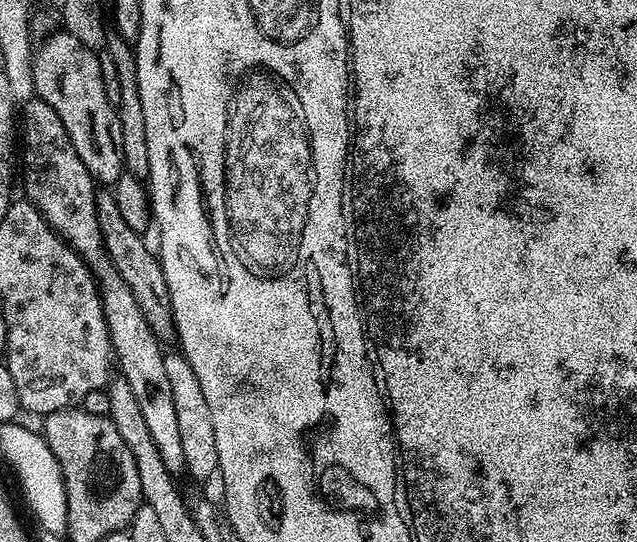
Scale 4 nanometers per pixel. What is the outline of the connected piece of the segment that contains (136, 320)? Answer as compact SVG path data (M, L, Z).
M34 98L24 108L25 121L22 124L20 121L19 124L20 131L21 128L25 131L24 199L31 201L41 211L45 221L85 259L85 263L93 271L93 277L101 289L105 321L113 343L113 355L120 379L131 386L135 399L139 402L139 410L147 422L147 430L151 433L155 447L159 449L159 458L163 458L163 466L167 466L171 473L184 473L185 459L179 438L179 421L175 415L175 402L171 399L167 370L163 367L163 344L157 339L151 326L147 326L147 318L143 318L143 310L139 310L135 294L131 294L127 282L123 282L101 245L99 218L95 218L98 189L93 175L87 170L87 166L83 166L83 158L75 154L75 146L71 146L71 138L63 130L59 114L55 114L55 110L47 106L47 102Z

